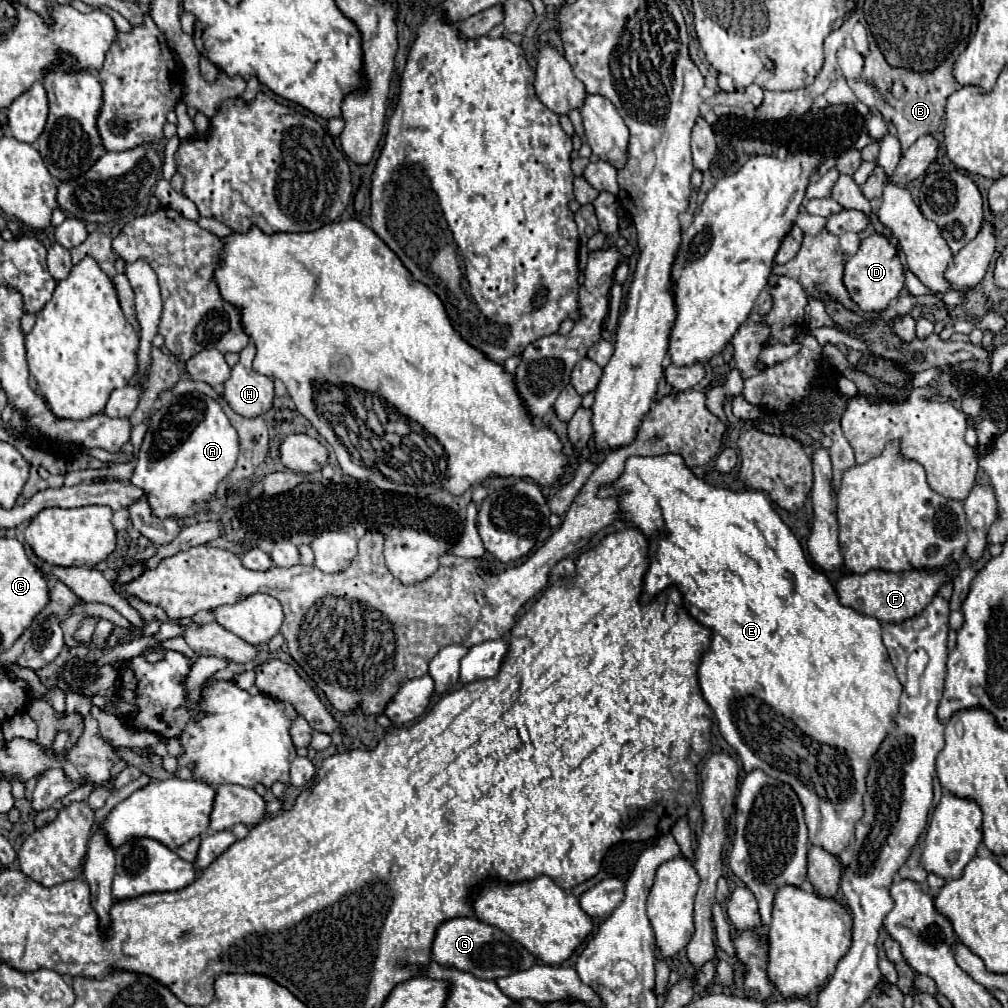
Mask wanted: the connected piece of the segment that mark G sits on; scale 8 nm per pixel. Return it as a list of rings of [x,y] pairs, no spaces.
[[[454,917],[444,921],[436,929],[432,941],[432,959],[440,965],[470,971],[472,975],[482,979],[498,979],[516,971],[526,971],[536,963],[534,955],[528,953],[522,945],[518,945],[514,939],[510,939],[504,931],[474,917]]]

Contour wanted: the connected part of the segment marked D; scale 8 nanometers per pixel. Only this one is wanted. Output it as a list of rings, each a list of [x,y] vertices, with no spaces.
[[[872,233],[862,243],[858,253],[850,255],[844,269],[844,285],[850,291],[852,299],[864,311],[884,311],[888,303],[900,295],[904,289],[904,267],[896,247],[890,243],[886,235]]]

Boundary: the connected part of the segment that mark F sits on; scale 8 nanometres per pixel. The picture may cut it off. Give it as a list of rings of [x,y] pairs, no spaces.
[[[954,563],[944,571],[904,571],[904,573],[886,573],[886,571],[868,571],[864,575],[844,575],[836,583],[836,593],[842,605],[856,609],[858,613],[876,617],[880,623],[902,623],[918,615],[938,593],[938,589],[950,579]]]

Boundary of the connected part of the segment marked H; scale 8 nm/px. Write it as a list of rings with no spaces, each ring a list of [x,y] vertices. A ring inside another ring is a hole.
[[[248,343],[240,351],[240,361],[224,381],[224,399],[242,417],[258,417],[270,411],[274,401],[274,383],[270,377],[252,369],[256,347]]]

